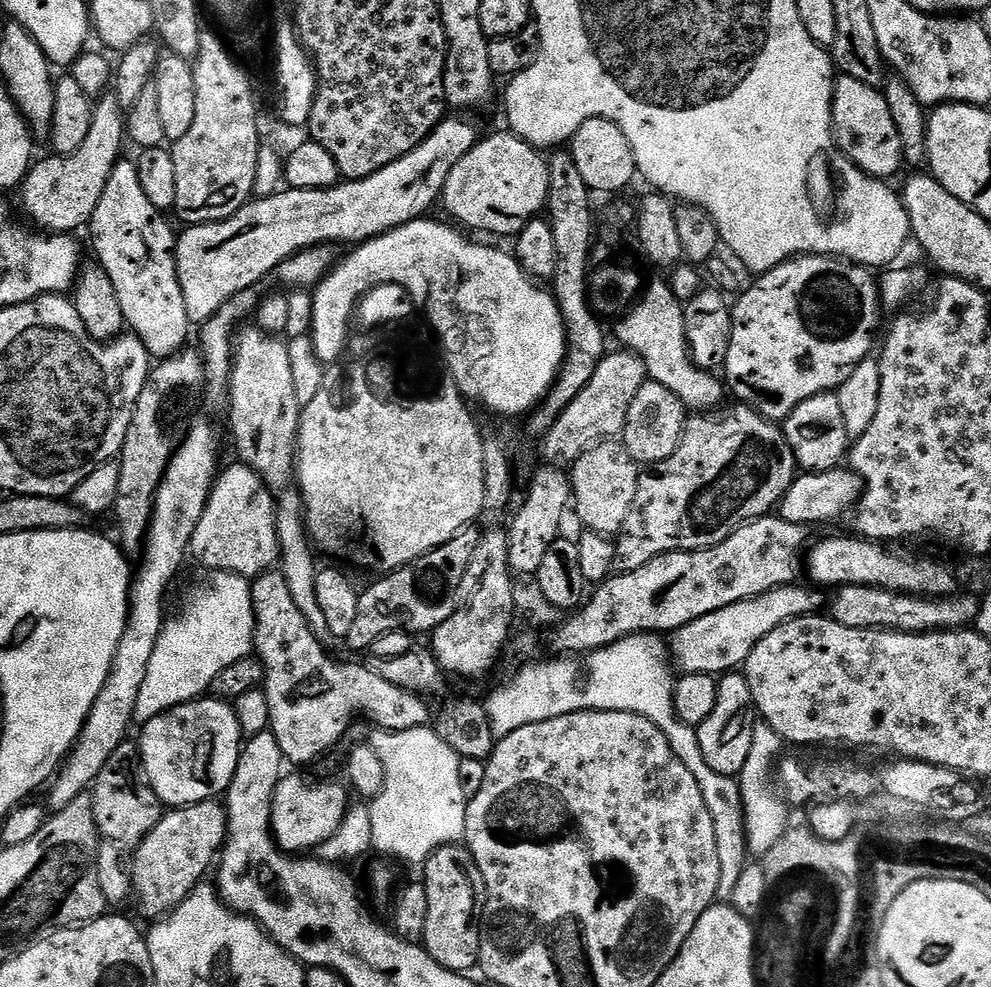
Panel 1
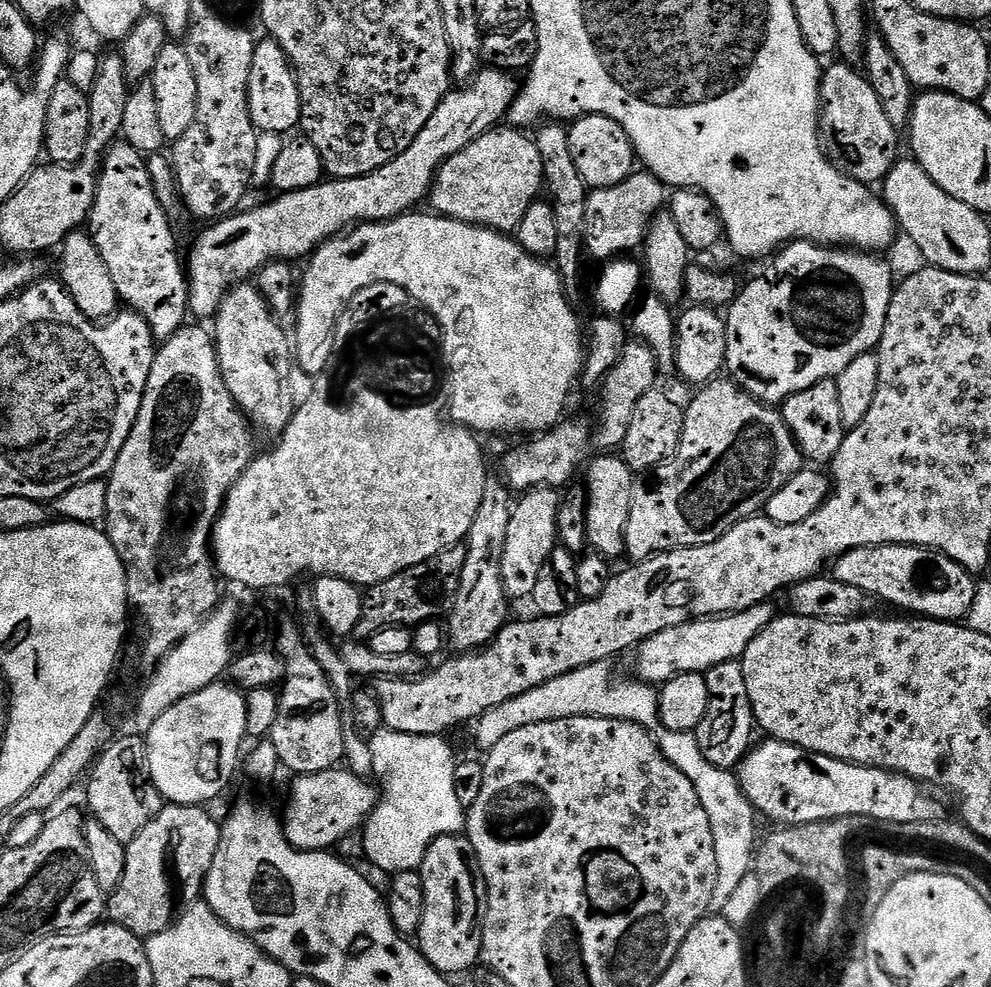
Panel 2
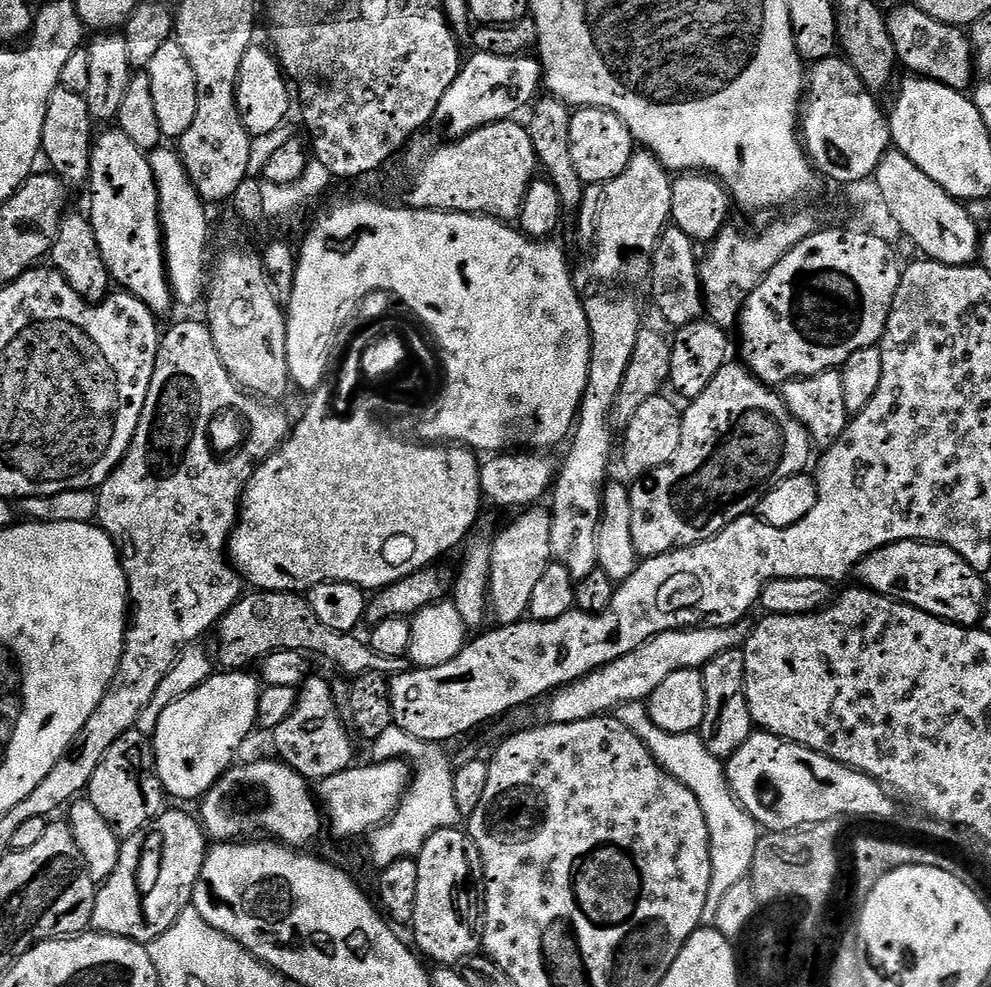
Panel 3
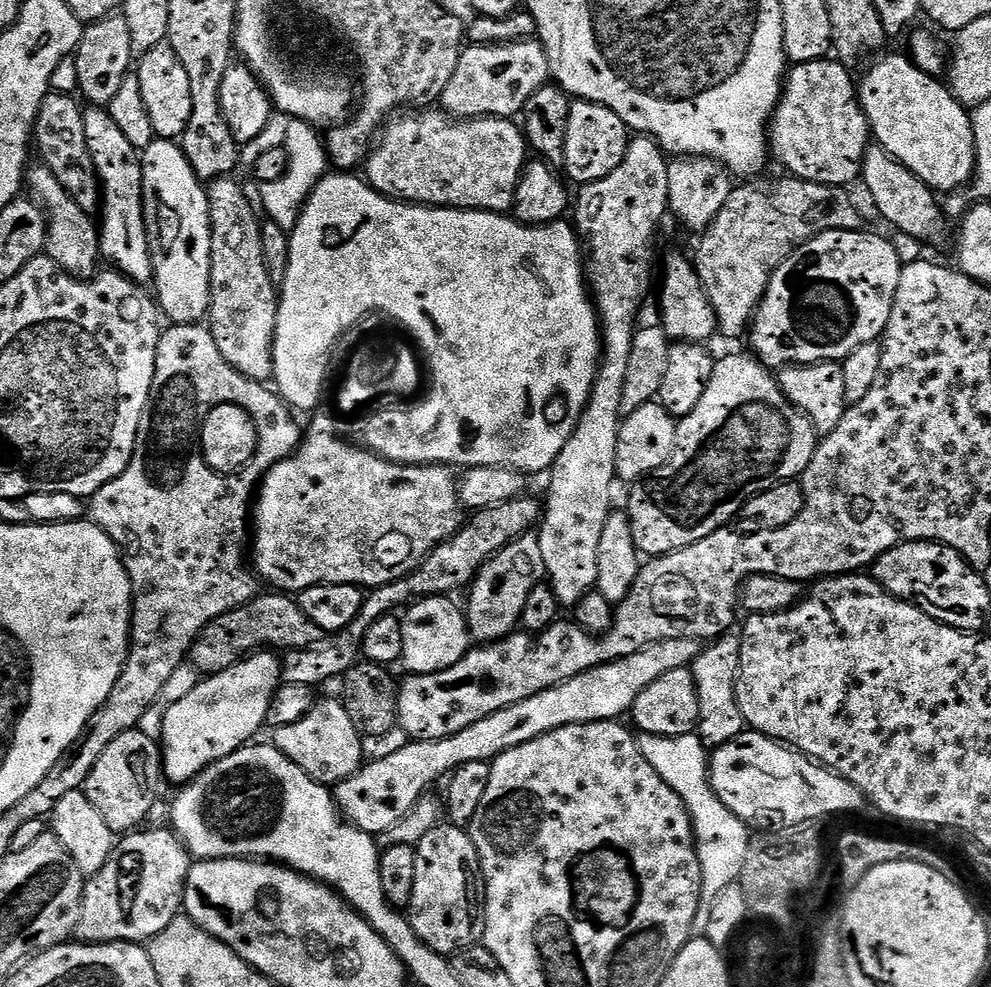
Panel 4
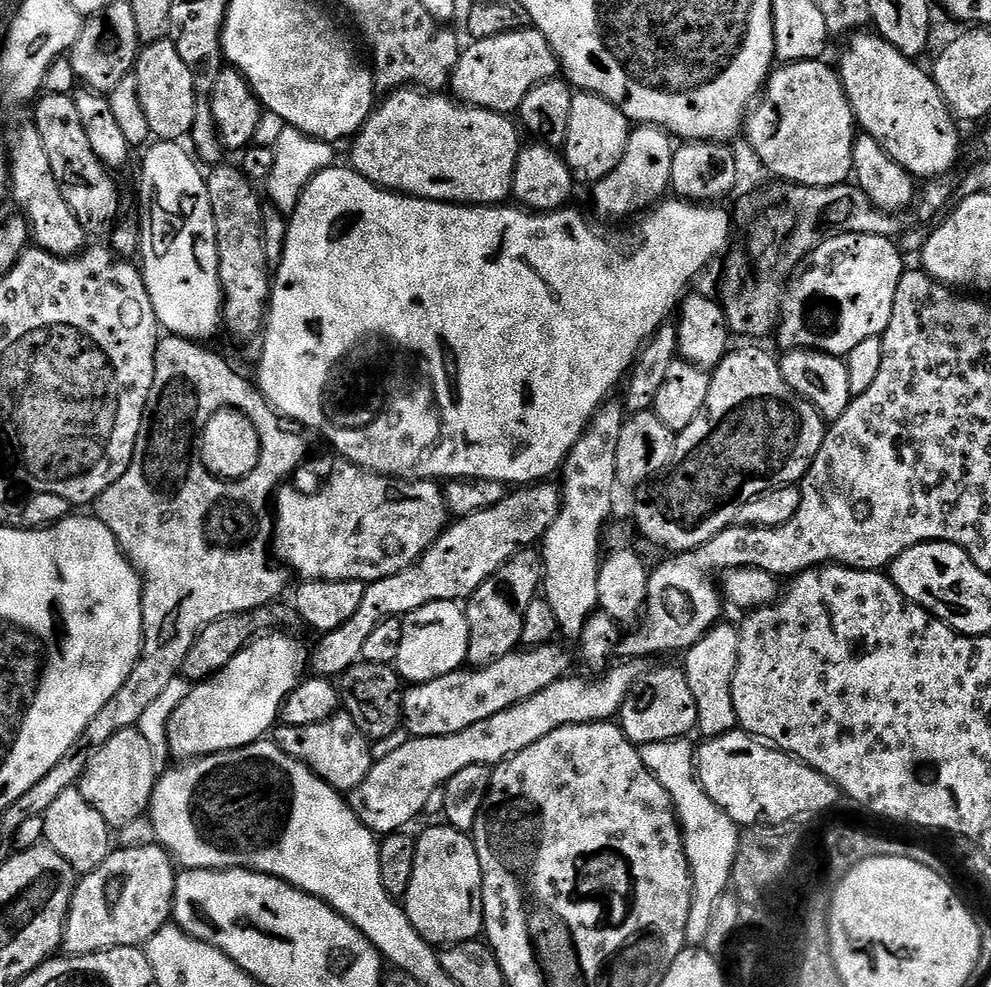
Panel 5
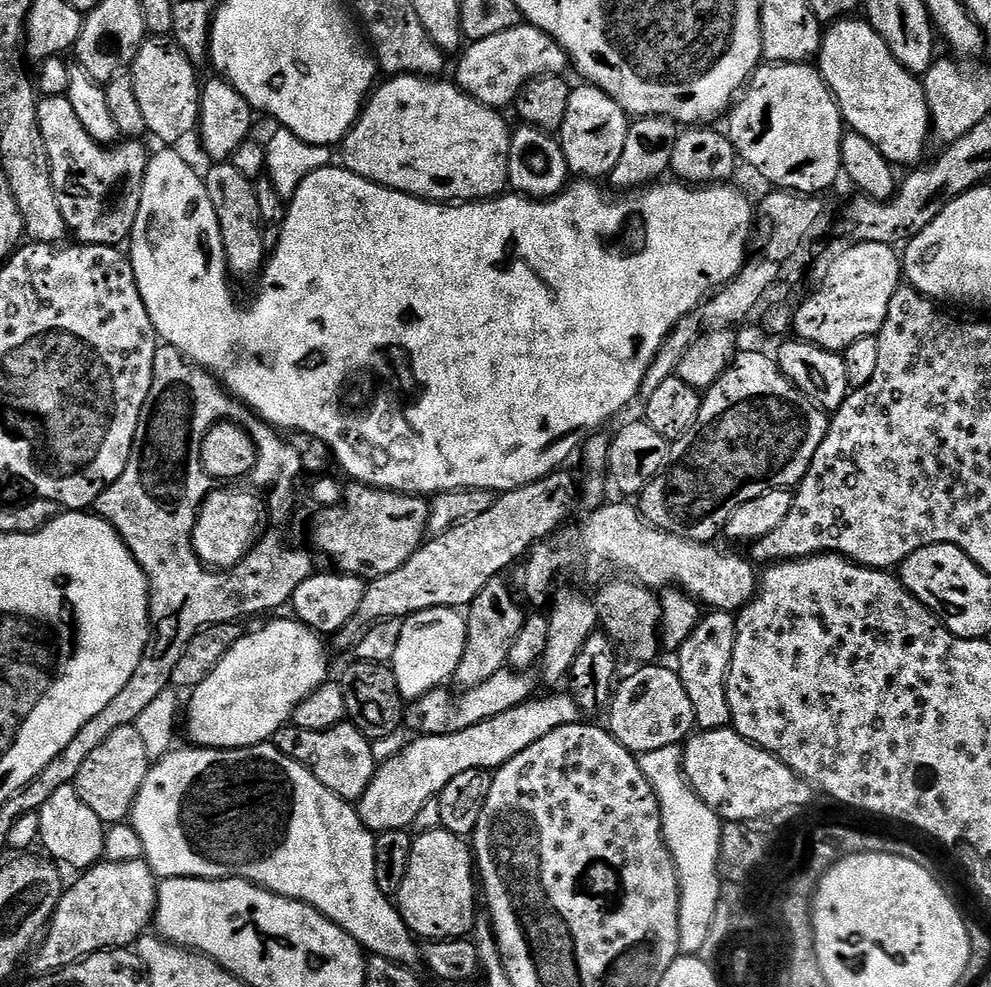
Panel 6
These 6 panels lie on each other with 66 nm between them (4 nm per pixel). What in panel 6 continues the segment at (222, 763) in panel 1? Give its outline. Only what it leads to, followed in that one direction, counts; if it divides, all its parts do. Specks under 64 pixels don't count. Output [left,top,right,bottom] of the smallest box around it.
[186,618,329,748]

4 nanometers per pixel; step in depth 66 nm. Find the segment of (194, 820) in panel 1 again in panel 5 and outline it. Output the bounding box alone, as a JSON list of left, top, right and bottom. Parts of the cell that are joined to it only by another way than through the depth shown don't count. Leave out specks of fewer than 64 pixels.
[62,843,178,956]

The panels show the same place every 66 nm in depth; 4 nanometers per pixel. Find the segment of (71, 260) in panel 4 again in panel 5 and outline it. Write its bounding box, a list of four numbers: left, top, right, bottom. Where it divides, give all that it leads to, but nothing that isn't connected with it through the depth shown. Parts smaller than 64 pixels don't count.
[7,122,90,256]

